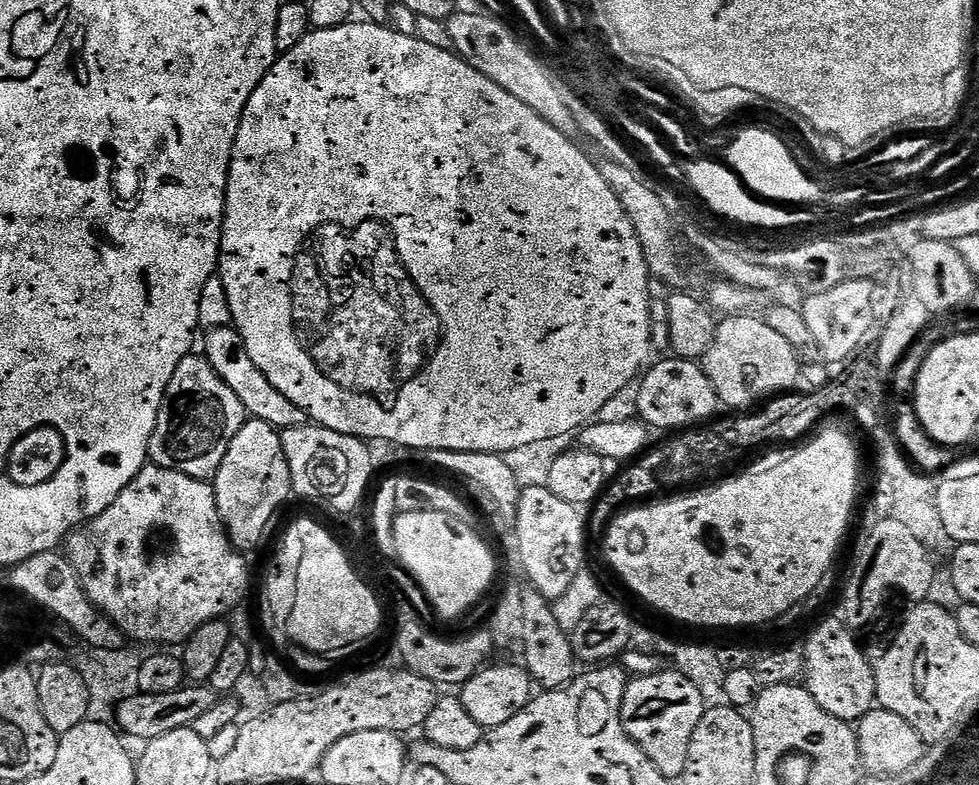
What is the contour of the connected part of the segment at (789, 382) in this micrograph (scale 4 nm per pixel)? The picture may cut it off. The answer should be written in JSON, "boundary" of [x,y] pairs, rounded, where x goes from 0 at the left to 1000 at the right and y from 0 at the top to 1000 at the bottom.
{"boundary":[[[757,400],[736,406],[732,411],[731,423],[727,427],[727,434],[723,437],[723,445],[717,456],[718,471],[725,482],[729,497],[735,504],[736,516],[741,521],[767,521],[773,512],[779,511],[790,502],[804,501],[801,498],[811,493],[813,484],[815,487],[818,483],[818,465],[808,437],[803,436],[794,422],[789,420],[780,405],[771,408],[770,404],[771,401],[768,400]]]}

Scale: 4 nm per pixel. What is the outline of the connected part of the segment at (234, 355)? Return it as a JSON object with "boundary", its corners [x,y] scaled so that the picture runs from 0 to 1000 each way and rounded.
{"boundary":[[[240,417],[213,418],[207,424],[206,438],[207,433],[206,452],[215,461],[215,466],[219,466],[219,476],[223,476],[223,482],[227,482],[227,487],[231,487],[231,492],[235,492],[239,502],[243,502],[250,526],[256,534],[277,540],[283,548],[316,539],[313,526],[304,517],[300,517],[300,512],[296,512],[296,507],[292,507],[292,502],[288,502],[288,497],[284,497],[284,492],[280,492],[276,482],[272,482],[268,471],[264,471],[264,466],[259,466]]]}

